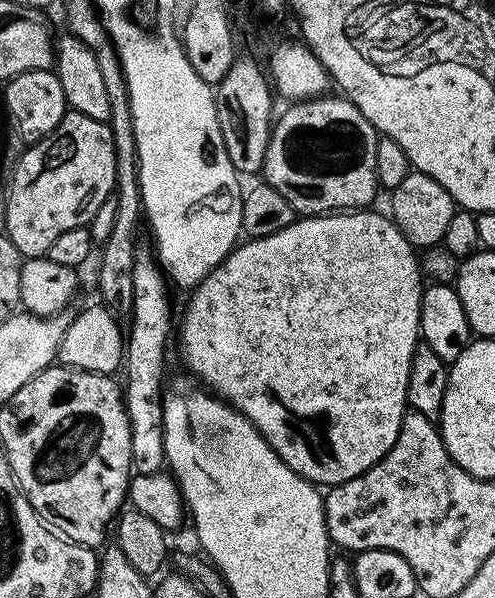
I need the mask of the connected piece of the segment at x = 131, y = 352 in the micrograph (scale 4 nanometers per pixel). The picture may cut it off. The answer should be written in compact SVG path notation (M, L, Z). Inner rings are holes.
M140 247L134 257L132 269L133 307L132 319L124 345L124 396L126 412L132 431L131 468L137 476L156 474L163 470L162 398L164 396L164 349L172 325L170 285L155 254Z

